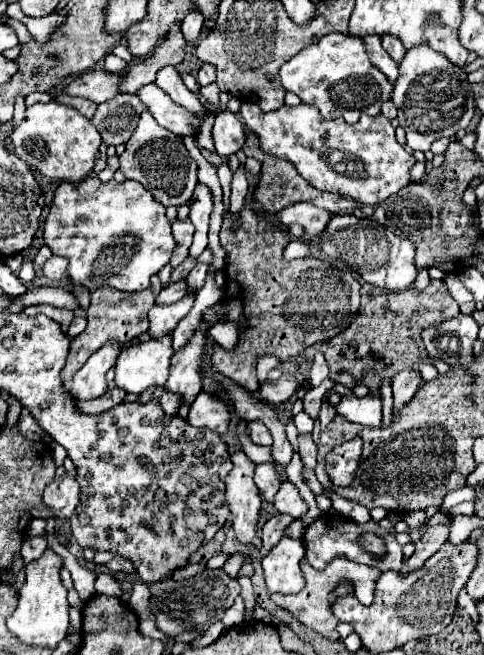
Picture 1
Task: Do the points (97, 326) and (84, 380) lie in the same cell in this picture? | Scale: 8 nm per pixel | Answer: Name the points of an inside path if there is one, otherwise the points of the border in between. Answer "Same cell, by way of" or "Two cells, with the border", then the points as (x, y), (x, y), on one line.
Two cells, with the border (68, 387), (76, 372), (84, 366), (86, 360), (105, 343), (117, 340), (125, 345)

